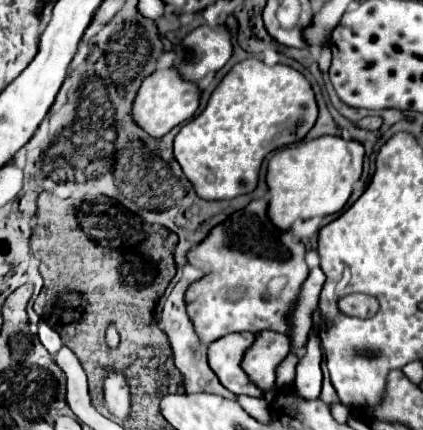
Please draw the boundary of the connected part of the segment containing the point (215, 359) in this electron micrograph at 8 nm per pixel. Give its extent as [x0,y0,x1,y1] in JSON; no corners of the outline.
[208,332,278,404]

